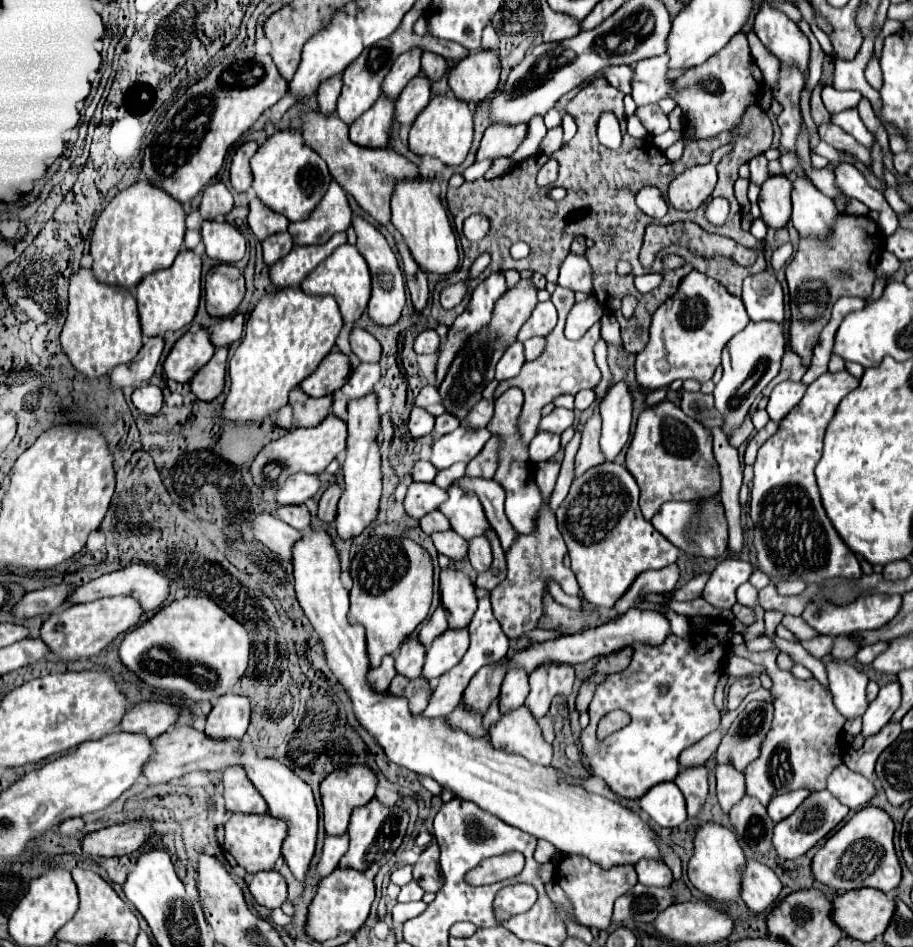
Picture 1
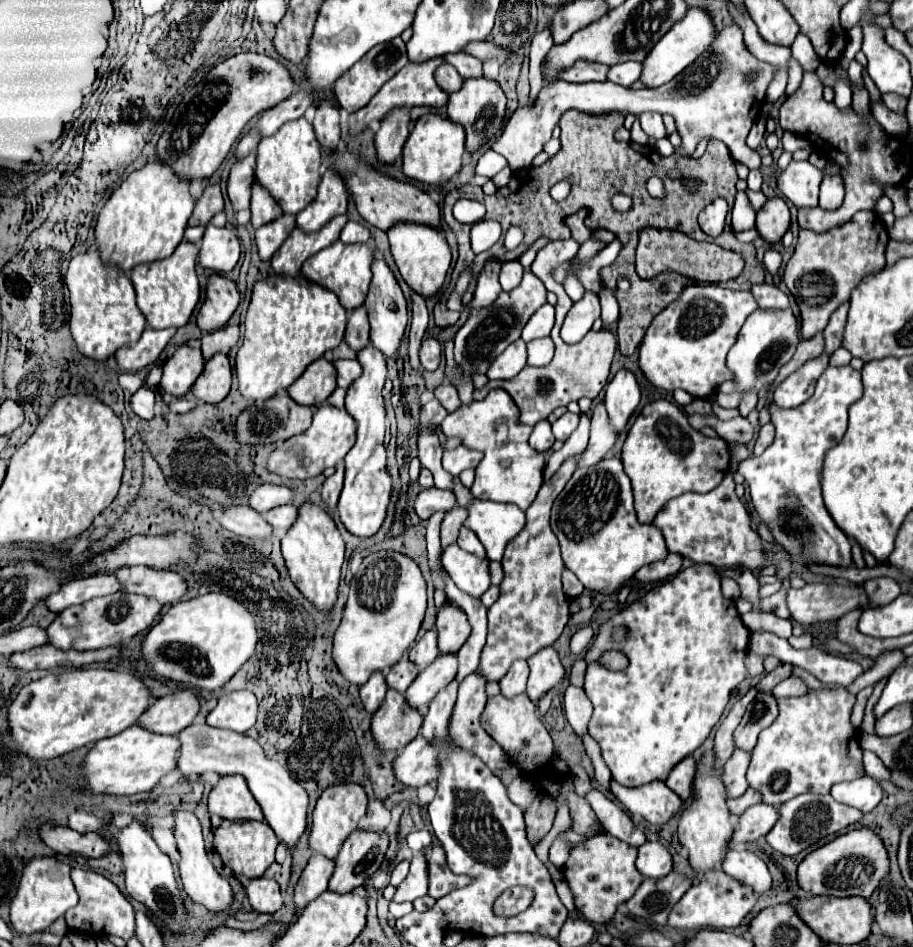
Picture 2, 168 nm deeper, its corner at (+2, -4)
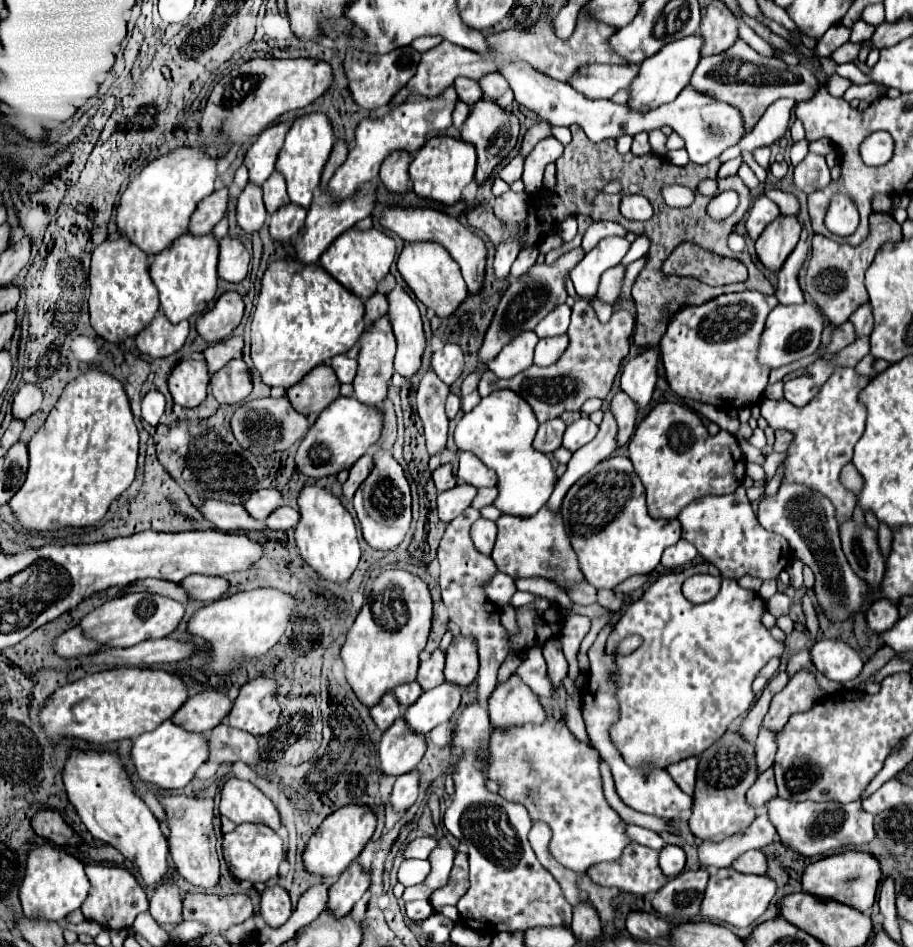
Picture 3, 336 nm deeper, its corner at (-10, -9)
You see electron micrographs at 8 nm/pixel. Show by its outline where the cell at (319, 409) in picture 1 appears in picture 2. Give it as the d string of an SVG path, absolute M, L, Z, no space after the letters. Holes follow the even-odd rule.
M283 390L275 398L259 404L259 406L249 406L237 420L237 440L243 444L273 444L273 442L283 442L295 434L301 434L311 426L313 418L313 406L299 406L293 402L293 398Z

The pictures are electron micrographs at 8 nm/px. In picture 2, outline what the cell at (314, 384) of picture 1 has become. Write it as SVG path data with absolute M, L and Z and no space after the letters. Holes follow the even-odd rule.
M319 358L307 366L303 376L295 380L295 384L291 384L291 390L287 392L297 404L319 406L335 392L335 388L337 388L337 372L333 362Z

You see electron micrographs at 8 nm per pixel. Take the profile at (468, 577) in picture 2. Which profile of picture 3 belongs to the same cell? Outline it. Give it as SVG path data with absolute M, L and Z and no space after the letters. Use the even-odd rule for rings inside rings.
M497 573L493 577L491 583L487 583L485 587L487 597L495 603L495 605L507 605L511 601L511 597L515 595L515 581L503 573Z

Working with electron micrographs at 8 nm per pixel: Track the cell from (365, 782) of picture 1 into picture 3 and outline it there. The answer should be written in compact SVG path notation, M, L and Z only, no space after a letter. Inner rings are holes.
M359 805L341 807L339 811L331 813L307 841L303 851L305 869L325 879L339 877L359 857L363 847L369 843L373 831L375 831L375 815L371 809Z

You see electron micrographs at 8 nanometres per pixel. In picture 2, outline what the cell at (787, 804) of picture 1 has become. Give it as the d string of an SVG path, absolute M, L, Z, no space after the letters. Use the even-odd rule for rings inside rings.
M755 804L743 812L739 818L739 828L735 830L729 846L741 846L743 842L753 842L761 836L767 836L769 830L779 820L779 812L775 806L769 804Z

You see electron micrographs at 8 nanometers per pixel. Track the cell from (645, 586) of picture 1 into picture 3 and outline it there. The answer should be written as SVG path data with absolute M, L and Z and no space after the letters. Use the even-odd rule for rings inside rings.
M679 541L677 545L673 545L671 549L667 549L663 553L663 559L661 559L661 565L665 569L679 569L683 567L685 563L693 561L697 557L697 549L689 543L689 541Z

